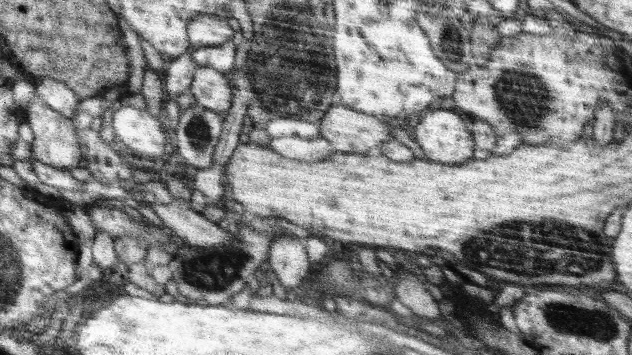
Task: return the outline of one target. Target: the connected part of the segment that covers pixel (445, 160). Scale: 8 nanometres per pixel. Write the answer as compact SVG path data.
M435 109L422 113L423 116L414 121L415 142L423 149L430 161L443 164L459 164L473 159L473 138L465 122L452 109Z

